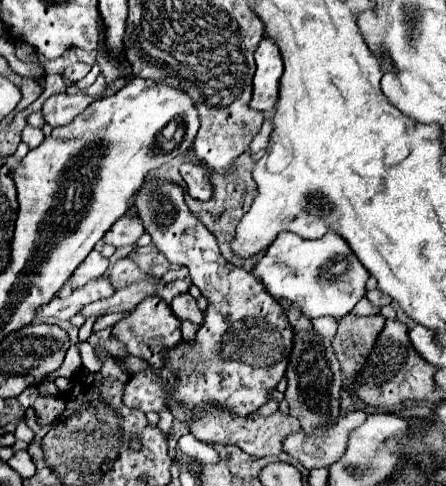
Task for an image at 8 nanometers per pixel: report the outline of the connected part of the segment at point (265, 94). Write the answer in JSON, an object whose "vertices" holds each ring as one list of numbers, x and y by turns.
{"vertices":[[263,38,259,48,255,50,257,72,253,78,253,100,251,108,261,112,271,112,277,104,279,96,279,80,283,72,281,50,277,48,275,40]]}

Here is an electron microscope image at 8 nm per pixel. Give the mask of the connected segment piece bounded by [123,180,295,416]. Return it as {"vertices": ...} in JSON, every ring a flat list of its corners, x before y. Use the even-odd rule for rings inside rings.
{"vertices":[[145,182,145,186,135,196,135,206,145,224,145,230,151,234,153,244,167,256,169,262,181,264,189,268,193,284,207,298,209,306,203,312,203,322,197,328,195,340,181,340,177,346,163,352,161,368,145,368,137,372,123,392,123,402,129,408,137,408,147,412,161,412,163,406,181,406,187,412,199,414,207,404,213,404,221,410,231,410,237,416,247,416,273,400,271,392,277,388,281,378,285,376,285,368,289,364,289,352,293,350,295,334,293,326,287,320,281,304,271,298,271,294,243,268,227,262,217,246,215,236,189,212,185,204,183,188,169,182]]}

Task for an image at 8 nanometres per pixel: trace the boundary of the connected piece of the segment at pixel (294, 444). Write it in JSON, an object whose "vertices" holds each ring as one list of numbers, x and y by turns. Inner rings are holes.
{"vertices":[[355,410,327,430,291,434,283,442,283,450,297,458,307,470,329,468,329,464,337,462,345,454,349,432,353,432,353,428,359,428,365,422,365,416,365,412]]}

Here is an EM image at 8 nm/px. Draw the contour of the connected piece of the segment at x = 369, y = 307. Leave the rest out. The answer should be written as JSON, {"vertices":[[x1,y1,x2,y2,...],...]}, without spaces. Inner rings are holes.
{"vertices":[[361,298,357,302,357,306,351,310,351,314,355,314,355,316,369,316,369,314,377,314,377,312,379,312,379,308,375,308,367,298]]}

